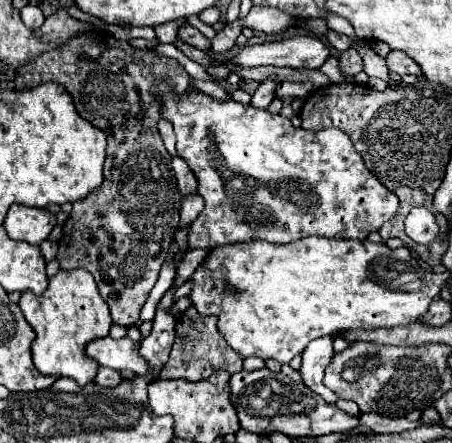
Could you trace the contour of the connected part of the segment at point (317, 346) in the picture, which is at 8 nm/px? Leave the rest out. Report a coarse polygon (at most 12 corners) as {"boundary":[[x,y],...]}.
{"boundary":[[333,337],[311,341],[301,353],[301,381],[327,403],[337,395],[321,377],[333,357]]}

